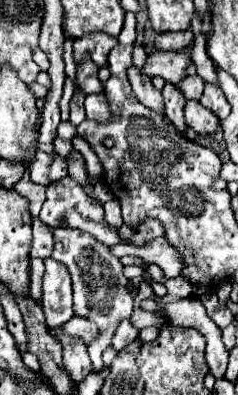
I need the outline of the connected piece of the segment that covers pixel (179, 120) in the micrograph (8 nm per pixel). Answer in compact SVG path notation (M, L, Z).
M165 84L163 92L163 100L165 100L165 116L171 120L171 124L177 128L177 132L181 136L187 138L187 124L183 118L183 108L185 108L185 98L181 96L181 92L177 92L177 88L173 88L173 84Z

